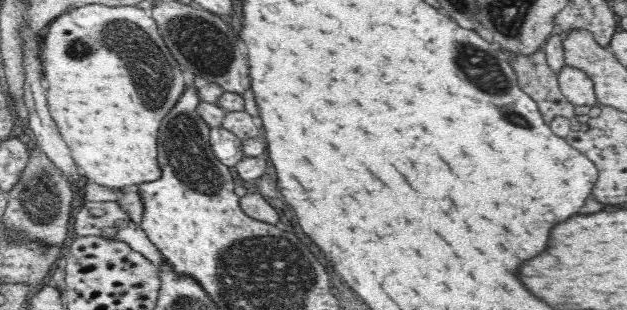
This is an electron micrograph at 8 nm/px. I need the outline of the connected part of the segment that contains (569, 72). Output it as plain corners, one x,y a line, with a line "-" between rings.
563,64
563,68
558,72
558,85
565,99
571,104
599,106
594,91
594,82
584,70

